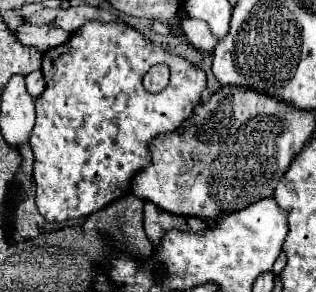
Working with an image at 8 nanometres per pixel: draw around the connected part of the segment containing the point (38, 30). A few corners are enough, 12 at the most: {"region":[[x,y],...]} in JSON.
{"region":[[22,25],[18,41],[46,53],[70,33],[50,25]]}

